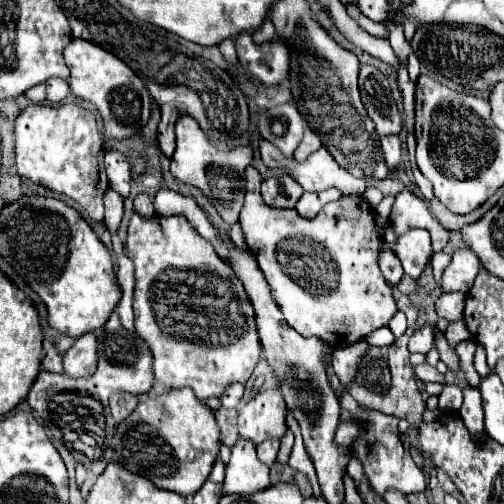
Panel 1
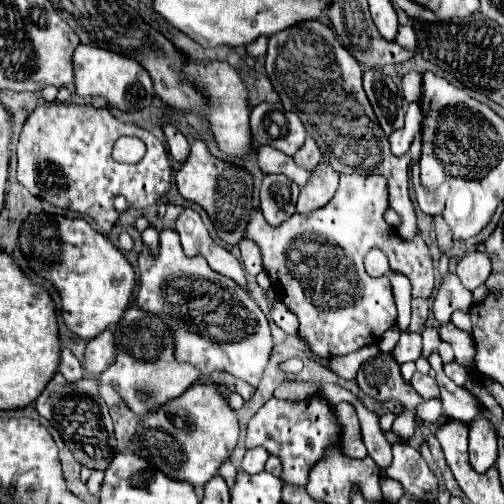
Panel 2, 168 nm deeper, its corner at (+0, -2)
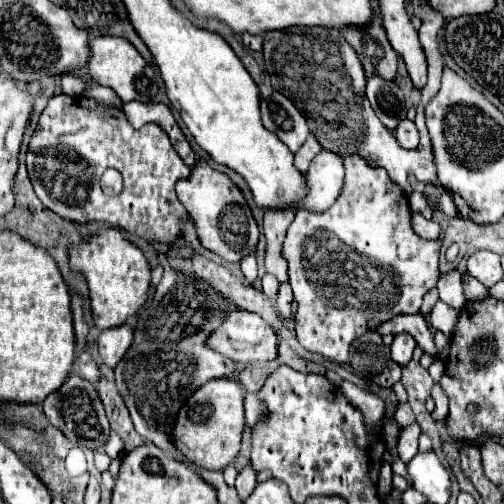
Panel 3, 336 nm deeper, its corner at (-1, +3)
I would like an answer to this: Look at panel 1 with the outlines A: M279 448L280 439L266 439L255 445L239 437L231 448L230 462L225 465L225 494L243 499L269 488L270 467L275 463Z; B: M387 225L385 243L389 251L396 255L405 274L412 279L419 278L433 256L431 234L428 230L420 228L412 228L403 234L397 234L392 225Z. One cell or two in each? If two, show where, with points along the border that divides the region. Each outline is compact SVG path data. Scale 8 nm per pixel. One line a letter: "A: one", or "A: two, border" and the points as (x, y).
A: two, border (256, 445), (255, 454), (269, 467)
B: one

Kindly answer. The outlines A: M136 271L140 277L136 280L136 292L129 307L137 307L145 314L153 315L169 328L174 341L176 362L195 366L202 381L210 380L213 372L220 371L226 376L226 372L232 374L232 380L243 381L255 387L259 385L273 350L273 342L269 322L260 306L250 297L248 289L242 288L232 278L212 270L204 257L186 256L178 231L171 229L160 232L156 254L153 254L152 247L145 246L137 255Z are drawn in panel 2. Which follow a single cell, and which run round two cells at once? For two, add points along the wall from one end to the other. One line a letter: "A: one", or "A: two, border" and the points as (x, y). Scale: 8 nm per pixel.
A: one

